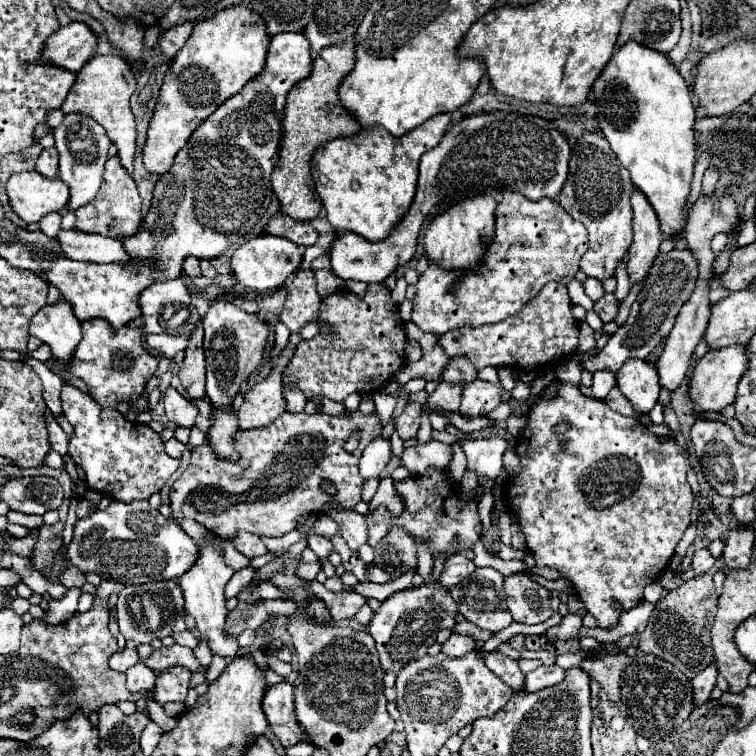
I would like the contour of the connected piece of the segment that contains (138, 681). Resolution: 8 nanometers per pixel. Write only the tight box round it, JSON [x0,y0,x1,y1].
[126,662,156,692]

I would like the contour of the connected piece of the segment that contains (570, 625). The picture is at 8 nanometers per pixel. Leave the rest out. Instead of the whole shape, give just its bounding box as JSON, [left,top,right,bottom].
[546,612,582,640]

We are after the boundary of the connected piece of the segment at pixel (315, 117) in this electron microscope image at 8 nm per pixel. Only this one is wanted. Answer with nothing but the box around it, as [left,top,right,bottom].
[272,40,360,222]

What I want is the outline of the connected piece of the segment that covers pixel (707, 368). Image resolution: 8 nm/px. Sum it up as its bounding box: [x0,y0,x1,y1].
[690,344,748,412]

